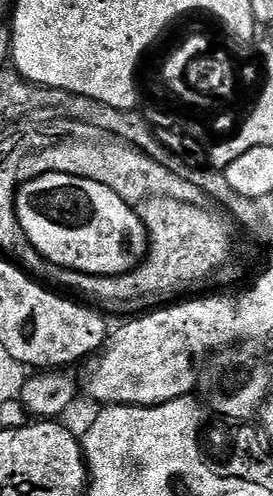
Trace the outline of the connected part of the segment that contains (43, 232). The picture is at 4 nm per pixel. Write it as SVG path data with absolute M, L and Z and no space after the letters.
M41 172L25 179L16 190L16 217L28 243L43 259L69 273L85 272L87 276L125 276L137 268L149 247L148 233L133 205L127 204L110 186L90 182L81 176L61 172Z

